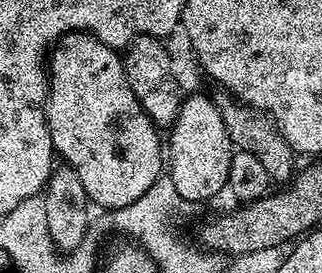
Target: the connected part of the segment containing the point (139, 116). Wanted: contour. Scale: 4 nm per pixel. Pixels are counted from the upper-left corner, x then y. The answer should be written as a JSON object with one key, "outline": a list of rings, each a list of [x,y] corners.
{"outline":[[[85,32],[65,34],[54,43],[48,54],[48,89],[46,123],[52,136],[55,155],[75,170],[89,201],[103,211],[124,208],[140,199],[164,174],[164,142],[158,139],[159,127],[140,108],[132,96],[119,51],[105,46],[99,38]]]}

